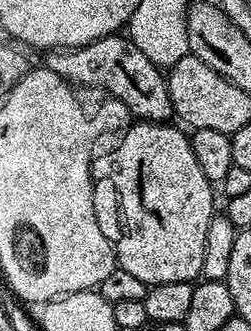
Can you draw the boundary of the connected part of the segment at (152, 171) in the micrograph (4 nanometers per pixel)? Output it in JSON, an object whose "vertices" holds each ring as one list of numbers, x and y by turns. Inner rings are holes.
{"vertices":[[136,121,122,131,123,139,115,150,113,177,119,193,123,235,117,243,118,269,137,276,148,287,170,282,194,283,203,273,205,232,217,213,212,182,201,172,193,154,191,139,178,125,162,122]]}

